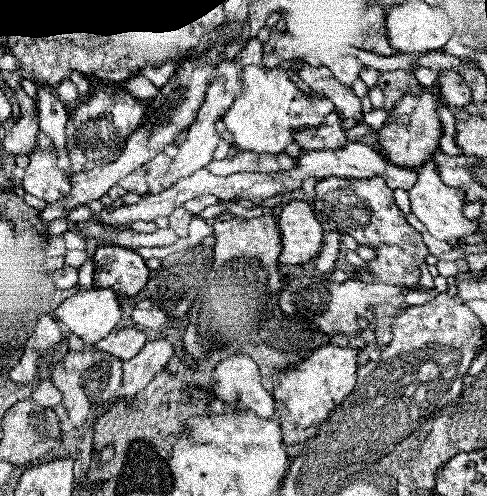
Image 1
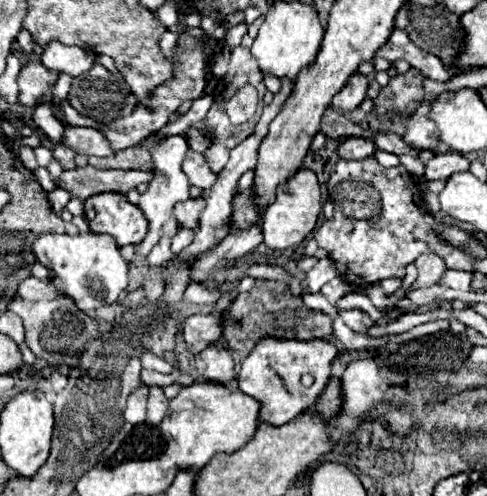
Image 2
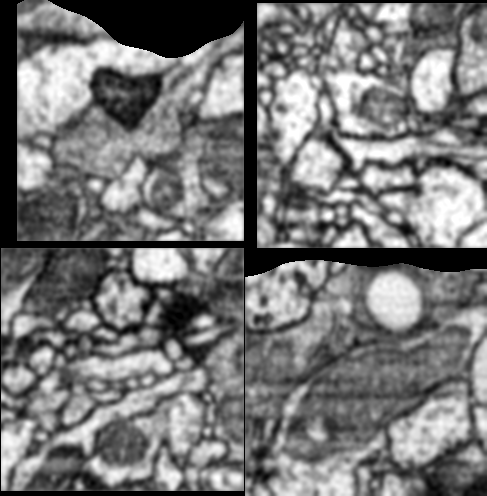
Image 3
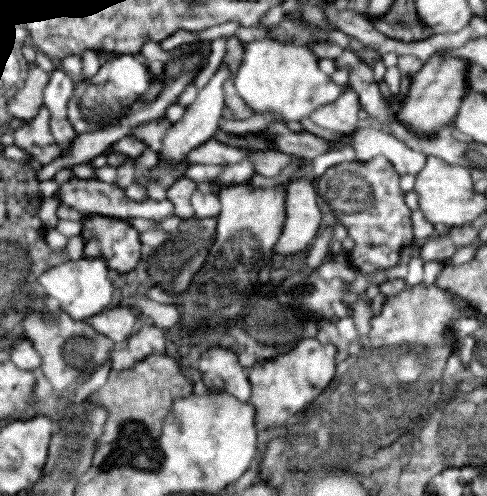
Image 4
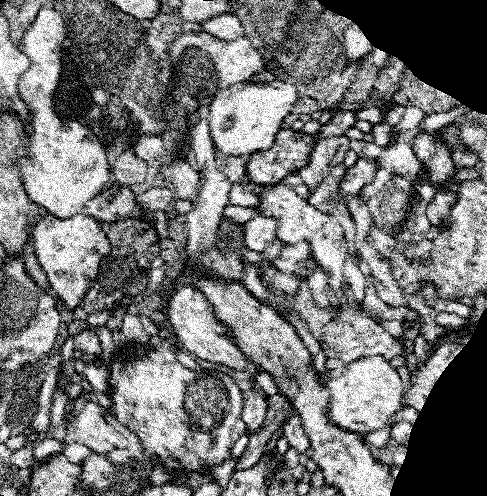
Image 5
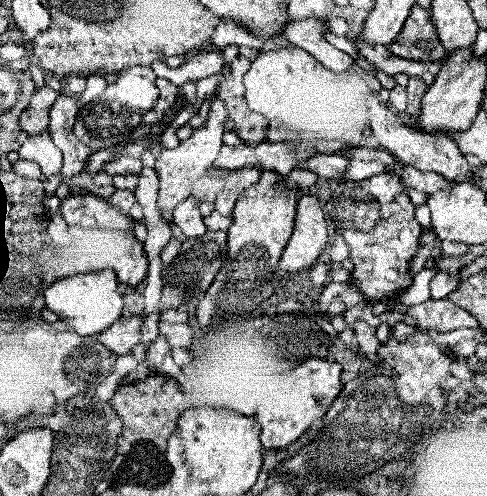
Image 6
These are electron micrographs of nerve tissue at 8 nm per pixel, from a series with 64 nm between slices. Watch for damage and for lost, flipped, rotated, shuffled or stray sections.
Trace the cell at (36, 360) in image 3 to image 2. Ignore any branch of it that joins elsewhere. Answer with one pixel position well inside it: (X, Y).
(188, 213)

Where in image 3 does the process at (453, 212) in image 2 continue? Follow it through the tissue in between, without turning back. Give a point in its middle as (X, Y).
(293, 113)

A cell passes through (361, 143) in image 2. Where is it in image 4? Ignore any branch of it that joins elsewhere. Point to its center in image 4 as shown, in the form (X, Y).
(304, 144)

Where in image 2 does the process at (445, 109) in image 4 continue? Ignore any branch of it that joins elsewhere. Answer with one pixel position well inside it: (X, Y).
(486, 26)

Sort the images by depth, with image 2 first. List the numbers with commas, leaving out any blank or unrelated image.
2, 5, 6, 4, 1, 3

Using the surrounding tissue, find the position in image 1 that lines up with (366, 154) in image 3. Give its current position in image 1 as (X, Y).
(350, 161)

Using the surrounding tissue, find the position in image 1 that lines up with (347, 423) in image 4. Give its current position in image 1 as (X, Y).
(369, 424)

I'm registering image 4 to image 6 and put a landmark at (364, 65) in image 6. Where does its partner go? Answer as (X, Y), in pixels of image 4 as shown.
(357, 47)

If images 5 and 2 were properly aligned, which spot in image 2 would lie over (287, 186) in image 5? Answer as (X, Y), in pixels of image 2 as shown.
(142, 202)

